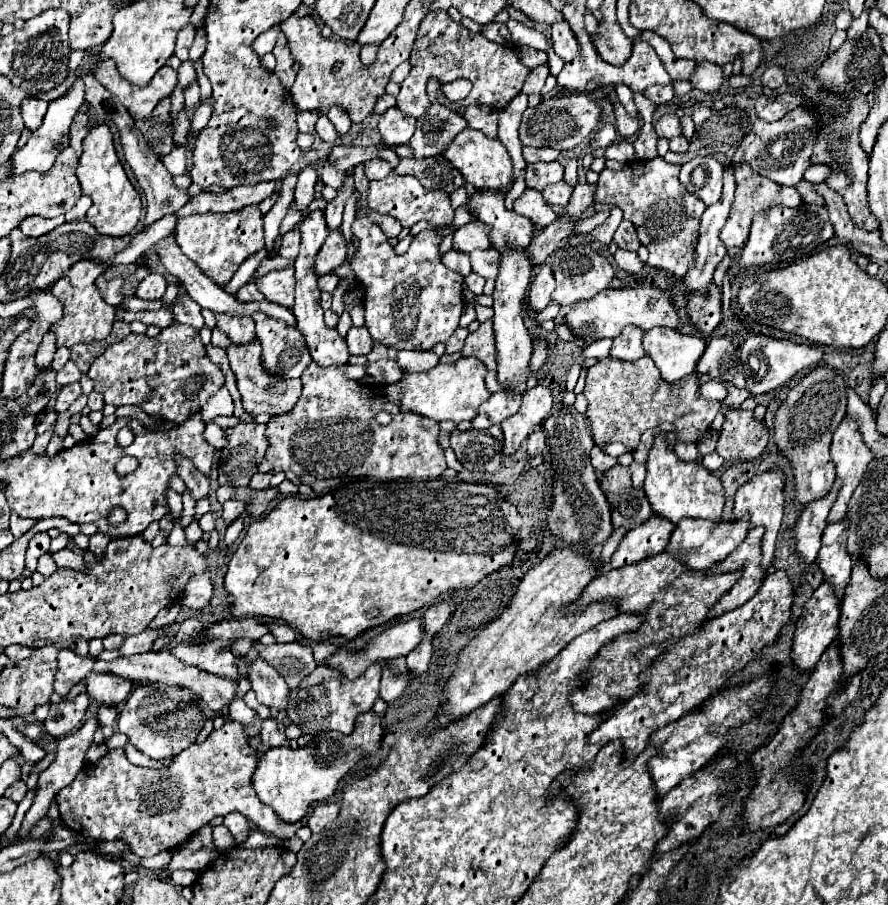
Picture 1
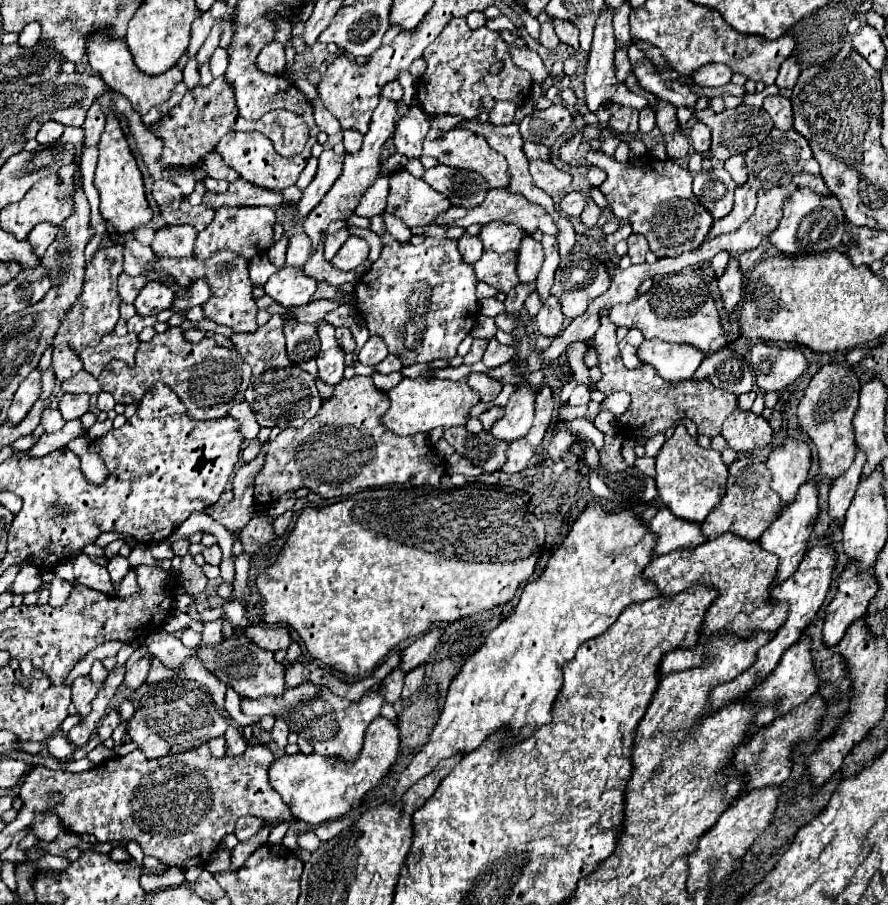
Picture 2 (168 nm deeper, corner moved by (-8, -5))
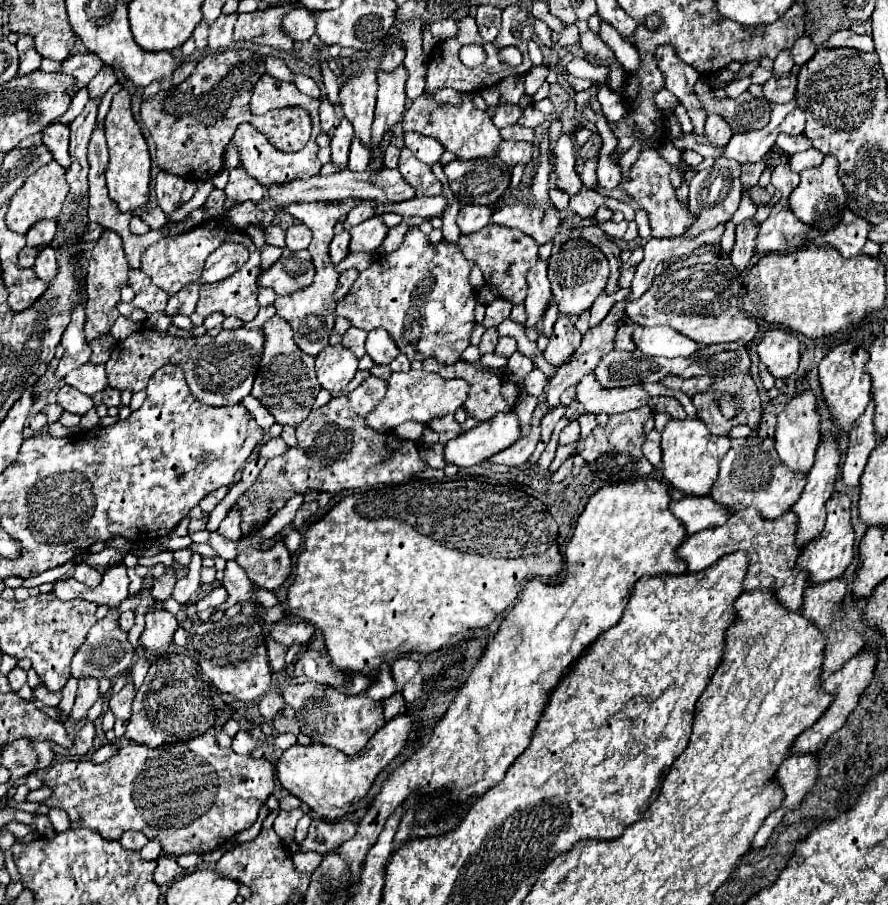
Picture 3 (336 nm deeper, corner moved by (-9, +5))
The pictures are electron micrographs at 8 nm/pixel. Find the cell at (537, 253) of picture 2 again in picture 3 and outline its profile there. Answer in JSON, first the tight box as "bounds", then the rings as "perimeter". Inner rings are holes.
{"bounds":[524,259,550,327],"perimeter":[[[536,259],[534,267],[528,271],[528,295],[524,301],[528,319],[524,327],[534,327],[540,321],[548,301],[550,301],[550,285],[546,277],[546,261]]]}

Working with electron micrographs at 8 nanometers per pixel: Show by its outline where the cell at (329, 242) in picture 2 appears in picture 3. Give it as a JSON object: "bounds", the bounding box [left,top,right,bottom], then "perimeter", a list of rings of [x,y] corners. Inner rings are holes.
{"bounds":[330,231,350,263],"perimeter":[[[342,231],[342,233],[334,235],[334,239],[330,243],[330,259],[334,263],[342,261],[348,255],[348,243],[350,243],[350,233],[348,231]]]}

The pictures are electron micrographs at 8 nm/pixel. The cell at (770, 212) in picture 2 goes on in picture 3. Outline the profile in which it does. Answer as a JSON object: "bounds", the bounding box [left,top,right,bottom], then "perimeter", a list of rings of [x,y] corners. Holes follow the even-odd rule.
{"bounds":[770,165,800,205],"perimeter":[[[778,165],[778,167],[772,171],[772,181],[770,181],[770,183],[772,183],[774,189],[780,191],[780,199],[778,199],[780,205],[786,205],[786,203],[788,203],[788,195],[790,195],[792,189],[798,185],[798,181],[800,181],[798,173],[790,171],[790,167],[786,167],[786,165]]]}

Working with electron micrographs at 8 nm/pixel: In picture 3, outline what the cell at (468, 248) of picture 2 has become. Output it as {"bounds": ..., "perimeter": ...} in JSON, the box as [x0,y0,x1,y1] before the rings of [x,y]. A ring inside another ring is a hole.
{"bounds":[458,205,492,235],"perimeter":[[[466,205],[460,209],[458,213],[458,227],[462,231],[462,235],[470,235],[480,231],[482,227],[488,225],[492,211],[488,207],[480,207],[480,205]]]}

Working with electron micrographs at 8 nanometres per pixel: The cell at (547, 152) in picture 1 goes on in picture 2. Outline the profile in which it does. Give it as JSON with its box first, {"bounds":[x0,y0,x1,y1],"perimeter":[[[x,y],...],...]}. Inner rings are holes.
{"bounds":[523,141,549,159],"perimeter":[[[525,141],[523,143],[523,153],[527,155],[527,159],[549,159],[549,149],[545,145],[533,143],[533,141]]]}

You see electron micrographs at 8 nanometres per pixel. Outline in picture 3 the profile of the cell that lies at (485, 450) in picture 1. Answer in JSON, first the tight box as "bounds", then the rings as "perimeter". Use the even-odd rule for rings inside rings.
{"bounds":[428,413,462,433],"perimeter":[[[448,413],[448,415],[442,415],[442,417],[434,417],[430,423],[428,423],[434,431],[438,433],[446,433],[446,431],[454,431],[454,433],[462,433],[460,429],[460,423],[454,419],[454,413]]]}

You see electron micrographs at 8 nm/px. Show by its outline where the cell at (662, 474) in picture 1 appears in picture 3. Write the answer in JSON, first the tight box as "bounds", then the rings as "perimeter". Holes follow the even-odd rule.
{"bounds":[662,419,730,495],"perimeter":[[[672,419],[662,431],[662,473],[668,479],[670,487],[686,495],[708,495],[710,487],[716,481],[720,461],[728,449],[730,439],[712,435],[700,419]]]}

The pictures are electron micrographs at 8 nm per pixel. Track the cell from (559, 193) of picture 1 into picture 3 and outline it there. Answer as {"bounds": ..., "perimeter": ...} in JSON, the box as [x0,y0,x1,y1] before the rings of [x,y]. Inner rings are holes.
{"bounds":[570,187,606,219],"perimeter":[[[582,187],[576,195],[570,197],[570,209],[578,217],[584,217],[584,219],[592,219],[596,209],[604,203],[606,203],[606,197],[596,193],[594,189],[588,189],[588,187]]]}

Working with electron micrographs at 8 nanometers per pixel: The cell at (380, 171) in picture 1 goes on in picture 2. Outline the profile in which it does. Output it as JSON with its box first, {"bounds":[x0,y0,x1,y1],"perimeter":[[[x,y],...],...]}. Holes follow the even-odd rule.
{"bounds":[355,175,389,217],"perimeter":[[[379,175],[379,179],[367,189],[363,199],[359,201],[355,215],[359,215],[359,217],[381,215],[387,205],[387,193],[389,193],[389,179],[387,179],[387,175]]]}

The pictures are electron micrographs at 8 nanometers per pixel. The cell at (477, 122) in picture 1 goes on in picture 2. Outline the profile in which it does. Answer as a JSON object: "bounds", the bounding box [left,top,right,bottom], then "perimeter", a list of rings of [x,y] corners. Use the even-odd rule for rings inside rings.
{"bounds":[489,101,517,125],"perimeter":[[[499,101],[489,111],[489,121],[493,125],[509,125],[509,123],[513,123],[515,109],[517,109],[517,103],[513,103],[513,101]]]}

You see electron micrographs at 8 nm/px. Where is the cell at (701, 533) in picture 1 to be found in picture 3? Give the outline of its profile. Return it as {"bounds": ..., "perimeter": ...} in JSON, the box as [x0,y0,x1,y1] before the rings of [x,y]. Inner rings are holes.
{"bounds":[710,439,806,521],"perimeter":[[[750,439],[738,449],[730,449],[720,461],[720,473],[716,483],[712,485],[710,497],[720,503],[730,515],[740,513],[748,507],[760,511],[766,521],[772,521],[794,505],[794,501],[804,491],[806,477],[796,477],[796,473],[788,471],[780,461],[772,439]]]}

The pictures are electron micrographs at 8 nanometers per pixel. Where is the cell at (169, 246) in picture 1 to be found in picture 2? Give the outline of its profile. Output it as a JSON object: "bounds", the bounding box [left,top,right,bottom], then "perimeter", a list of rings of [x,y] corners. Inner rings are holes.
{"bounds":[151,225,197,257],"perimeter":[[[163,225],[155,231],[151,249],[159,257],[187,257],[193,253],[195,235],[197,231],[191,225]]]}

